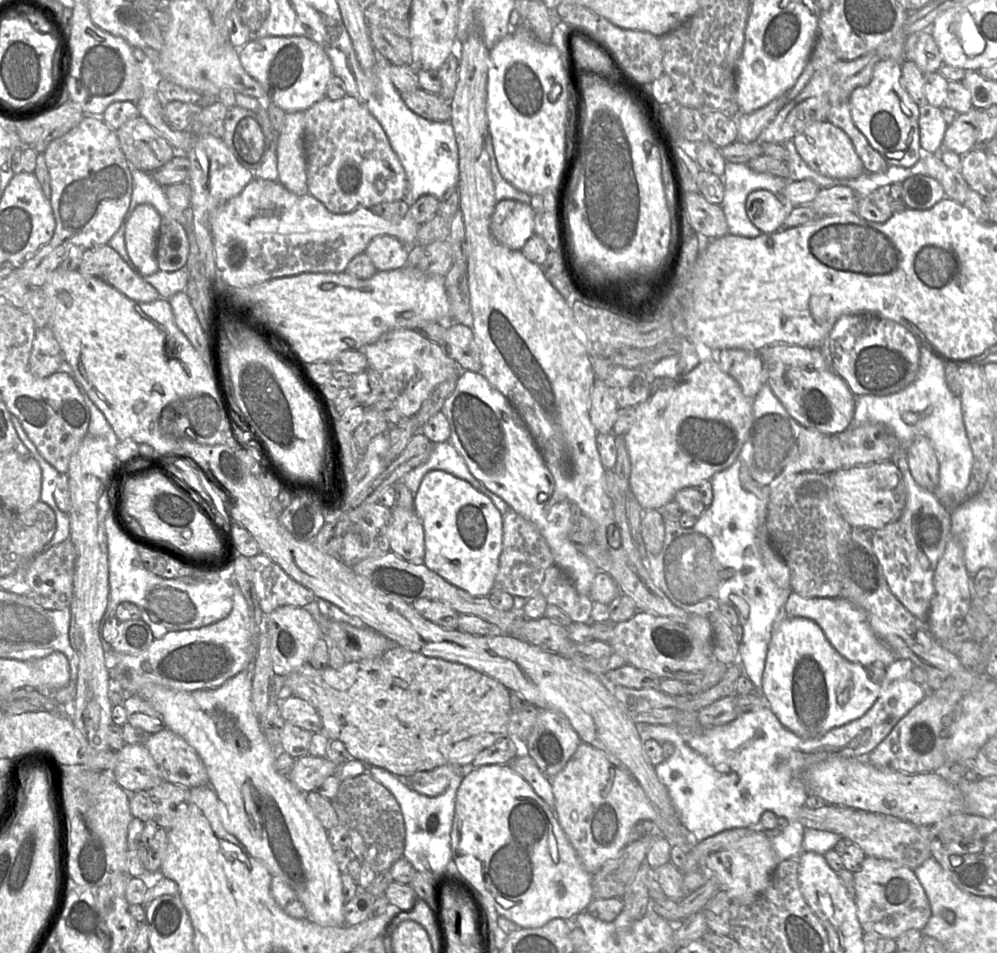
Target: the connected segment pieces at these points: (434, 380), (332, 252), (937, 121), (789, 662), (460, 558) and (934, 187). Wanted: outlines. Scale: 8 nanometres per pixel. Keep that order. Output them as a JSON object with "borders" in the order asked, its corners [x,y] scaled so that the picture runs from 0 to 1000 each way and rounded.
{"borders":[[[[417,345],[391,346],[362,367],[369,377],[370,385],[381,395],[384,412],[395,422],[404,438],[416,435],[441,402],[465,389],[445,369],[441,361],[429,357]]],[[[255,187],[241,204],[219,217],[213,225],[212,241],[219,283],[219,296],[230,302],[245,302],[271,293],[307,285],[345,285],[351,273],[366,264],[370,254],[381,247],[398,250],[406,258],[417,256],[422,235],[411,227],[399,232],[384,229],[370,218],[336,225],[312,204],[296,205],[279,190]]],[[[931,108],[922,111],[922,142],[925,156],[934,161],[942,157],[950,133],[943,112]]],[[[785,647],[775,660],[762,725],[787,764],[804,775],[816,775],[865,752],[881,733],[885,719],[872,711],[869,700],[846,689],[818,653]]],[[[432,493],[423,503],[419,515],[415,518],[415,537],[422,546],[425,557],[425,587],[424,592],[432,599],[439,602],[449,612],[468,621],[474,626],[489,625],[495,617],[495,611],[501,596],[501,584],[504,578],[505,540],[496,532],[494,527],[485,518],[474,512],[469,506],[456,501],[444,493]]],[[[930,184],[911,186],[904,194],[904,207],[912,219],[933,219],[948,207],[944,192]]]]}

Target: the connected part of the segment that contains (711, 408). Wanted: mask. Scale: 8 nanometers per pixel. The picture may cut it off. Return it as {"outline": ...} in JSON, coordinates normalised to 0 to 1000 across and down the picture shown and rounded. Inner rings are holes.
{"outline":[[[715,376],[706,377],[684,395],[654,399],[651,416],[637,427],[637,441],[625,456],[633,486],[631,516],[646,536],[663,535],[667,529],[676,526],[681,514],[699,512],[737,485],[755,443],[754,420],[744,411],[737,398],[723,388]]]}

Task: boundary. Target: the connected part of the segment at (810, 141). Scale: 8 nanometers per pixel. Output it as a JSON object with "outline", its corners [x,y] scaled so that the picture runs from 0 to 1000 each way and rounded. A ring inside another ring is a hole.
{"outline":[[[830,127],[809,132],[793,148],[805,169],[817,180],[832,187],[854,188],[868,180],[866,170],[858,158],[852,143]]]}

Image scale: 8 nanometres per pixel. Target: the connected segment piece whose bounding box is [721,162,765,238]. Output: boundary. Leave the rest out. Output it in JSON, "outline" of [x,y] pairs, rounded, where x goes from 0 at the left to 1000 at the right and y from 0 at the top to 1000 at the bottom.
{"outline":[[[729,170],[724,187],[726,209],[723,214],[730,236],[730,244],[736,248],[758,250],[764,243],[752,232],[748,222],[748,209],[757,199],[767,199],[747,195],[742,180],[732,178],[734,170]]]}

